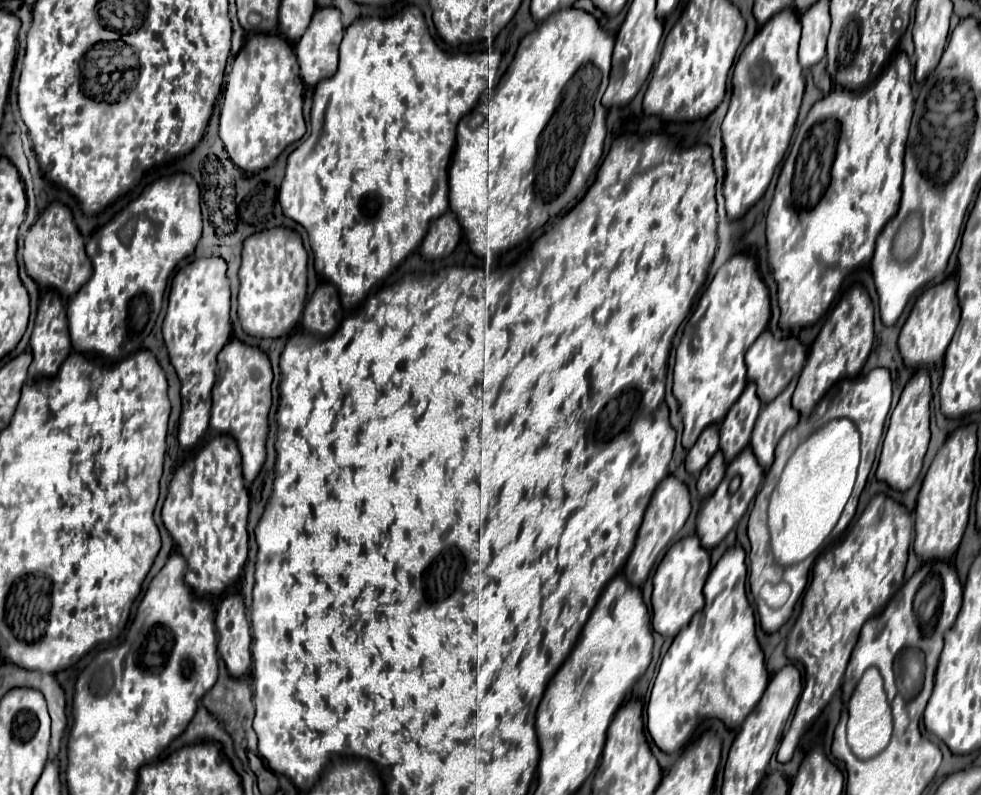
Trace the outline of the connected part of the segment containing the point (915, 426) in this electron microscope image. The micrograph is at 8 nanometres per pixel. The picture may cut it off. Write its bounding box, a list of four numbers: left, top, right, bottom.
[876,369,932,491]

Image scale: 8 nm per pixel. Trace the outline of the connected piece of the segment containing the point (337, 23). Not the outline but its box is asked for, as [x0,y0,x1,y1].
[294,7,344,87]

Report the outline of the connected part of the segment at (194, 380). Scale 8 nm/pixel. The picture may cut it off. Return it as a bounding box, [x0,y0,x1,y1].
[162,259,232,449]

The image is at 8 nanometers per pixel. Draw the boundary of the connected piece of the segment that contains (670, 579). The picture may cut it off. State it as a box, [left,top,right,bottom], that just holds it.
[652,535,710,637]

